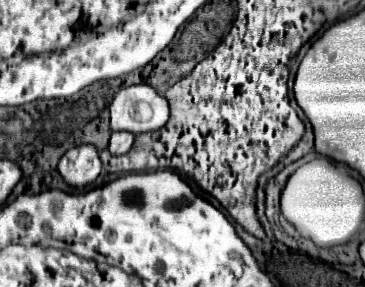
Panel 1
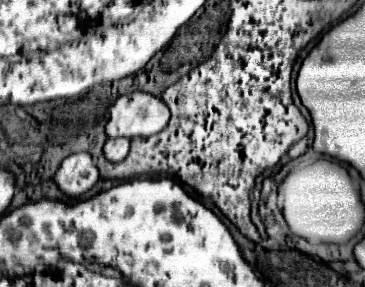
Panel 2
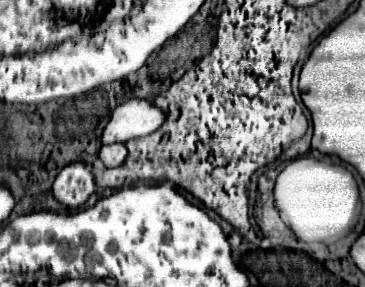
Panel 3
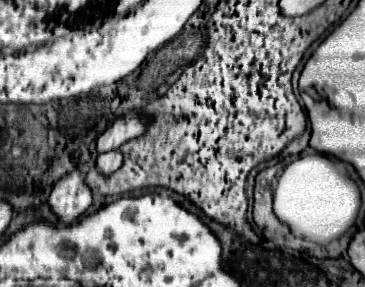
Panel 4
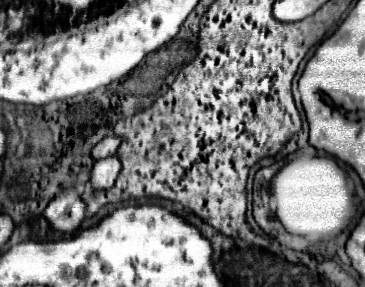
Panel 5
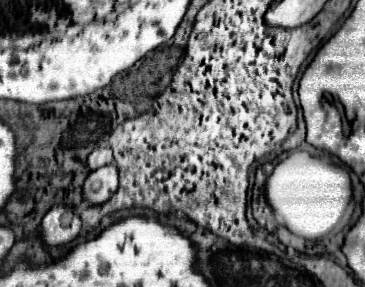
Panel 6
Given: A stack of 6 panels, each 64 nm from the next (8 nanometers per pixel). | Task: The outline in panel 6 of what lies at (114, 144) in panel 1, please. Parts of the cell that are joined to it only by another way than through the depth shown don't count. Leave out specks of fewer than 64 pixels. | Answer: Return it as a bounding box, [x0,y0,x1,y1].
[84,164,118,204]

